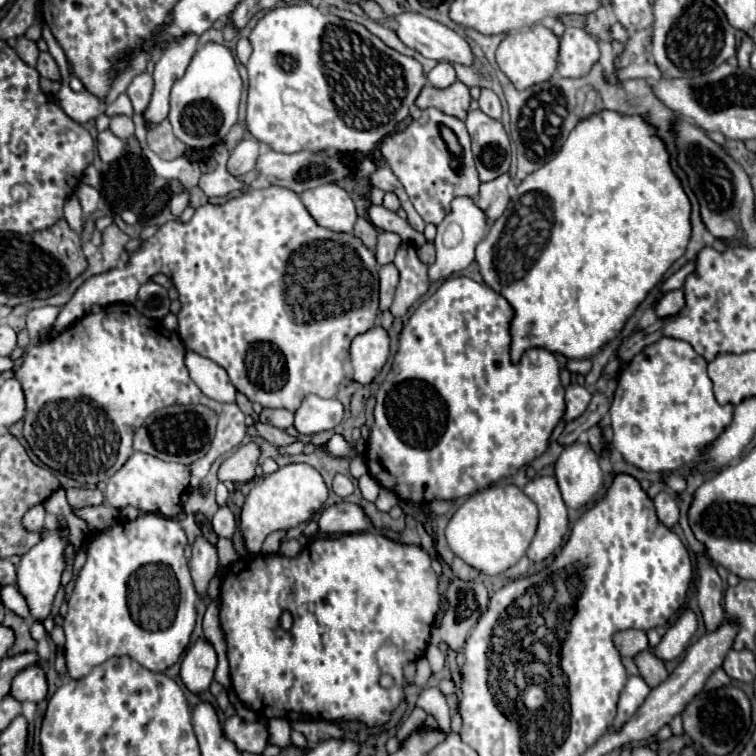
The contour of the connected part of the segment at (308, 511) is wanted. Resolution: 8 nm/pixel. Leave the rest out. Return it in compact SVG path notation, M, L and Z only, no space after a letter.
M288 464L270 476L260 478L248 492L246 502L240 510L240 530L244 536L244 546L250 554L258 554L264 538L276 530L294 528L312 518L314 512L322 508L328 498L328 488L310 464Z

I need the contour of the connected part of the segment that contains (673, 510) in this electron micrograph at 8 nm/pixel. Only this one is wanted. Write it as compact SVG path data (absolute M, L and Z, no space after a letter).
M660 492L654 498L654 508L656 508L656 518L666 526L672 528L678 522L678 504L674 502L674 498L666 492Z

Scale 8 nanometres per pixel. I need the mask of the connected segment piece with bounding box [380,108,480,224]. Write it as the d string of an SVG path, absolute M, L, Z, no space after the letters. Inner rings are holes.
M428 108L422 112L420 120L414 120L404 132L396 132L384 138L380 152L390 166L390 170L398 176L402 186L406 188L416 212L424 218L424 222L440 224L444 214L448 214L448 206L456 196L476 196L478 194L478 174L474 166L474 158L470 152L468 130L464 130L464 122L452 118L436 108ZM440 124L448 126L462 146L462 156L456 158L448 152L446 142L440 136Z

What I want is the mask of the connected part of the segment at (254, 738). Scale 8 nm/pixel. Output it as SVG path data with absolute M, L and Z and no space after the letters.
M234 714L222 722L222 732L224 738L234 742L240 752L262 754L262 750L268 746L268 732L264 720L244 722L238 714Z

